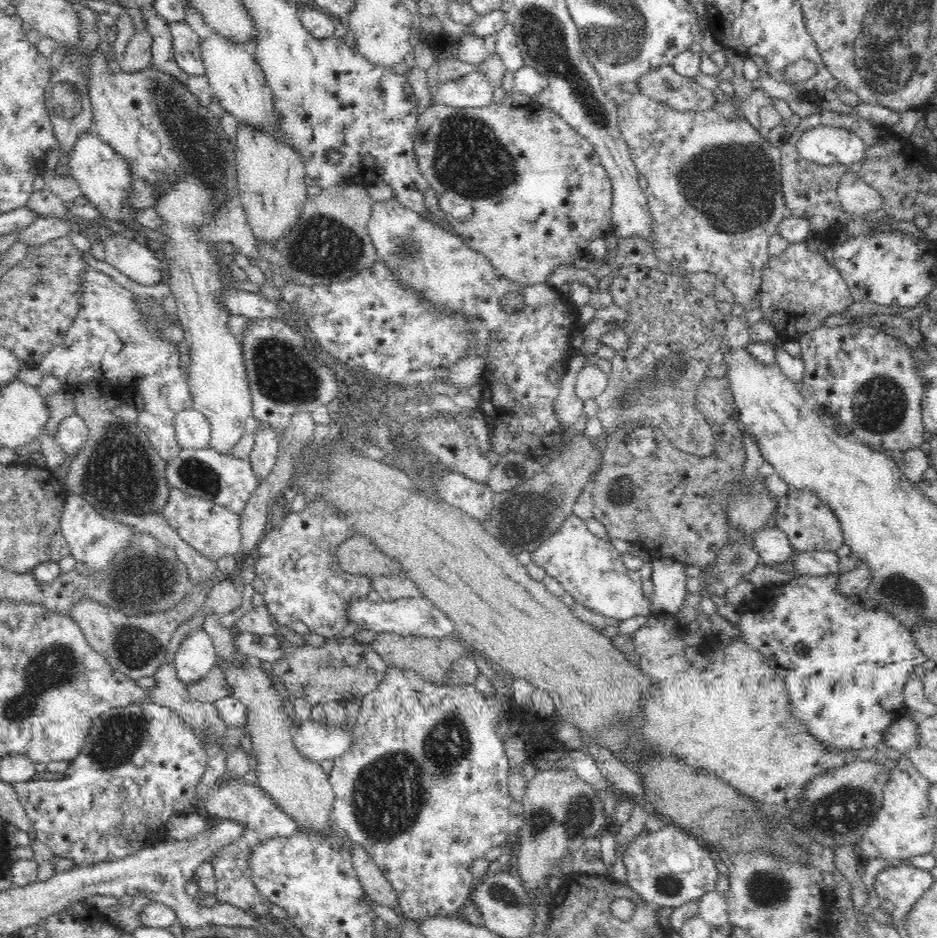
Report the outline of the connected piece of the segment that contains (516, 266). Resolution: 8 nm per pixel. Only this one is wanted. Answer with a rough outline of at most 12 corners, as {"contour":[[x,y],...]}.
{"contour":[[544,105],[423,106],[447,229],[522,286],[611,233],[593,144]]}

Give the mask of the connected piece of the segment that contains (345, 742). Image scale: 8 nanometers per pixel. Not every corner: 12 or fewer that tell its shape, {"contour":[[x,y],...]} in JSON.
{"contour":[[309,720],[293,734],[296,751],[321,762],[348,752],[353,730]]}

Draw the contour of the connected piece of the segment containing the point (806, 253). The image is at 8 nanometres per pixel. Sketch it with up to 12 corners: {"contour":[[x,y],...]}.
{"contour":[[804,241],[769,260],[758,297],[781,341],[799,341],[854,297]]}

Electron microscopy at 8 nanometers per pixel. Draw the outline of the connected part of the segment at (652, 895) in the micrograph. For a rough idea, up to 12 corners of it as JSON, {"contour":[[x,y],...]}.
{"contour":[[676,825],[640,832],[618,859],[649,906],[716,890],[702,839]]}

